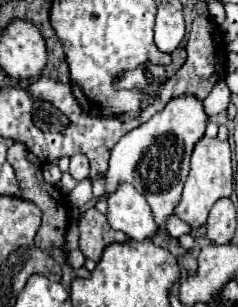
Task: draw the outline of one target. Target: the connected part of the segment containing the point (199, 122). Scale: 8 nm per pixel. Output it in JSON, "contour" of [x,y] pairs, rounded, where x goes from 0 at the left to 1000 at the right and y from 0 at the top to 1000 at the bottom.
{"contour":[[[777,306],[710,326],[634,391],[534,430],[475,476],[450,554],[450,632],[466,632],[508,593],[559,599],[634,671],[660,743],[693,749],[693,723],[735,697],[735,664],[761,651],[769,599],[794,567],[794,515],[819,469],[853,450],[861,410],[870,371],[828,313]]]}

